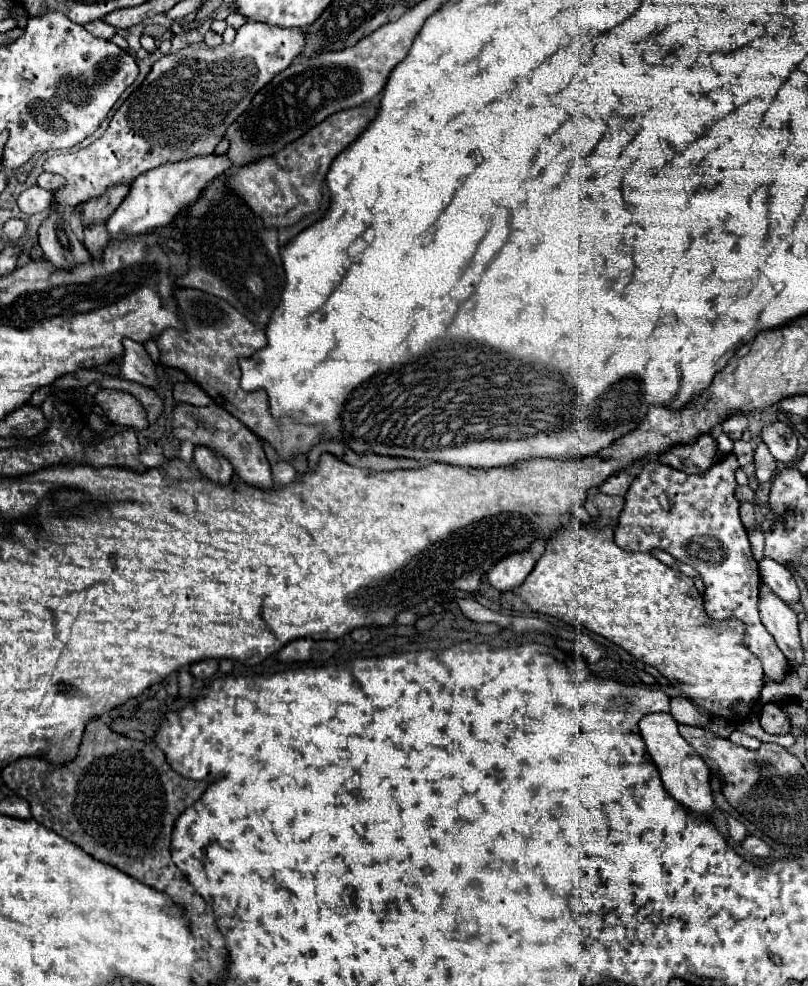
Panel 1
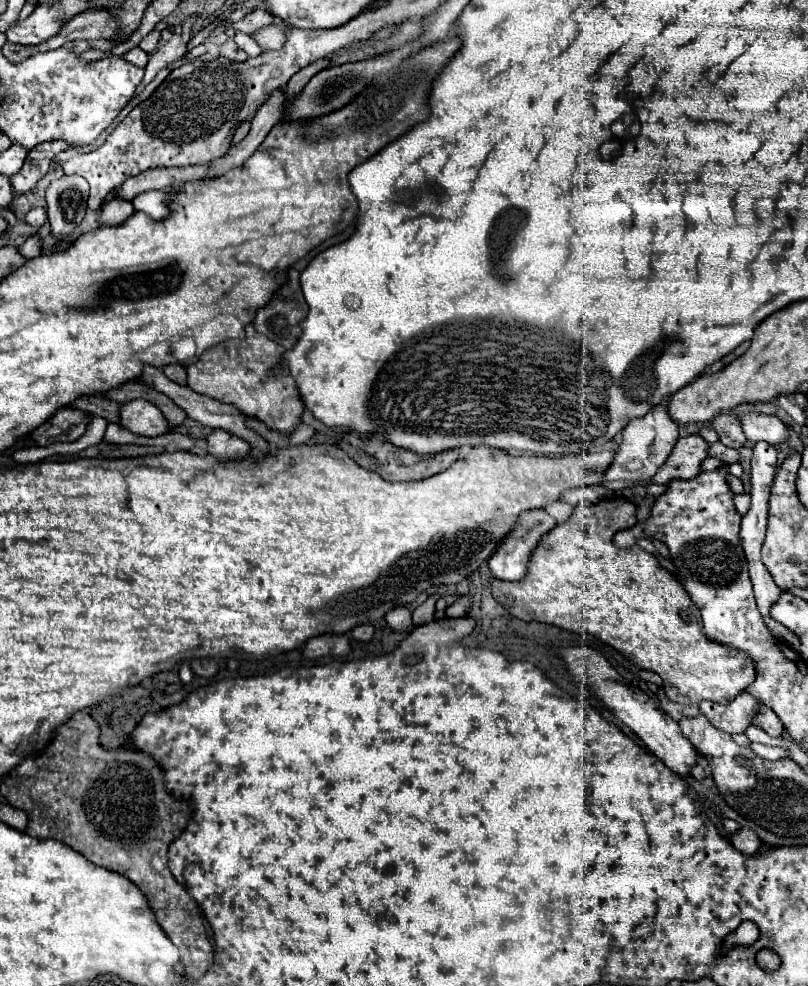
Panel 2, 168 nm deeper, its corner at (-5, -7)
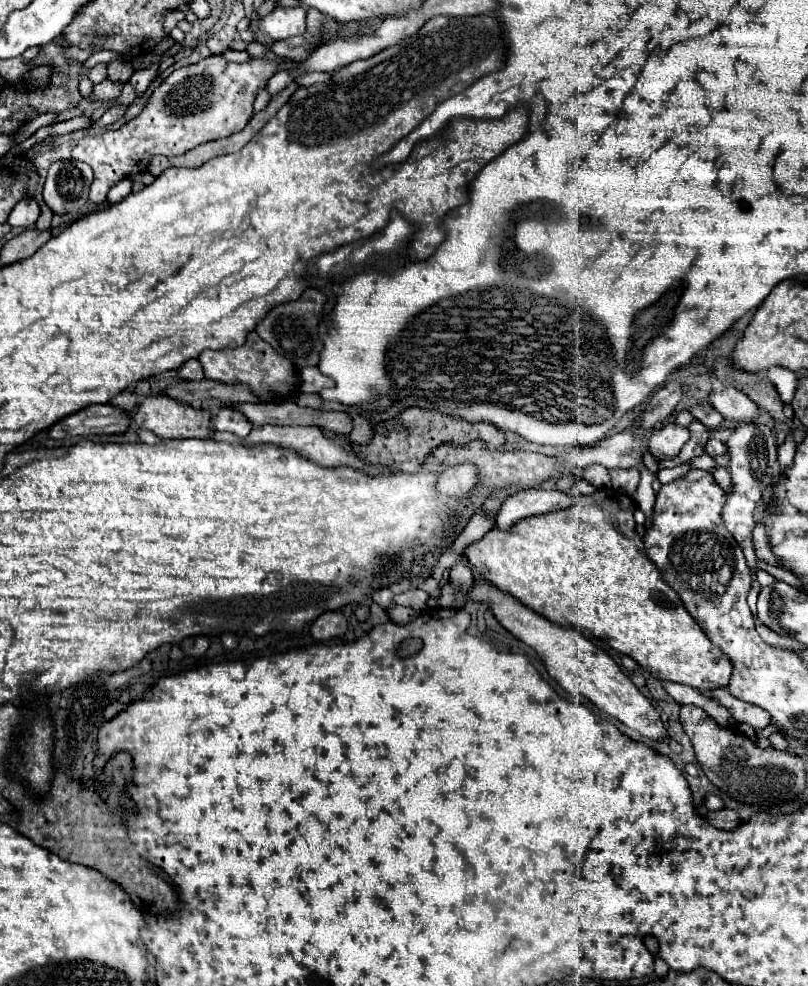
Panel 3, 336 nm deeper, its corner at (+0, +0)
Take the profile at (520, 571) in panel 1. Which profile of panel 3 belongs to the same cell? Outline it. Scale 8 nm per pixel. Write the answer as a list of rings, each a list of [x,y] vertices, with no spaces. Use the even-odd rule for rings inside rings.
[[[519,489],[517,493],[509,495],[503,501],[495,523],[499,529],[509,529],[513,523],[517,523],[525,517],[565,509],[565,507],[571,507],[573,503],[575,503],[575,497],[571,493],[563,493],[557,489],[551,489],[551,491]]]

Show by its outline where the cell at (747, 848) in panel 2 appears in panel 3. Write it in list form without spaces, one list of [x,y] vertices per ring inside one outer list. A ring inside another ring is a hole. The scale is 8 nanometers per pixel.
[[[719,809],[719,811],[709,811],[707,815],[705,815],[705,819],[713,825],[713,827],[717,827],[717,829],[733,829],[733,827],[737,827],[739,825],[739,815],[733,811],[733,809]]]

